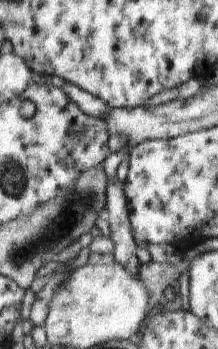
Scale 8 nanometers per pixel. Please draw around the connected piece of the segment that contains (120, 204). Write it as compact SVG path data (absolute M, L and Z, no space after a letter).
M116 177L112 181L108 180L106 196L105 208L108 210L111 234L109 237L113 244L115 261L130 274L138 276L141 264L136 257L137 242L133 237L129 221L123 183L119 182Z

